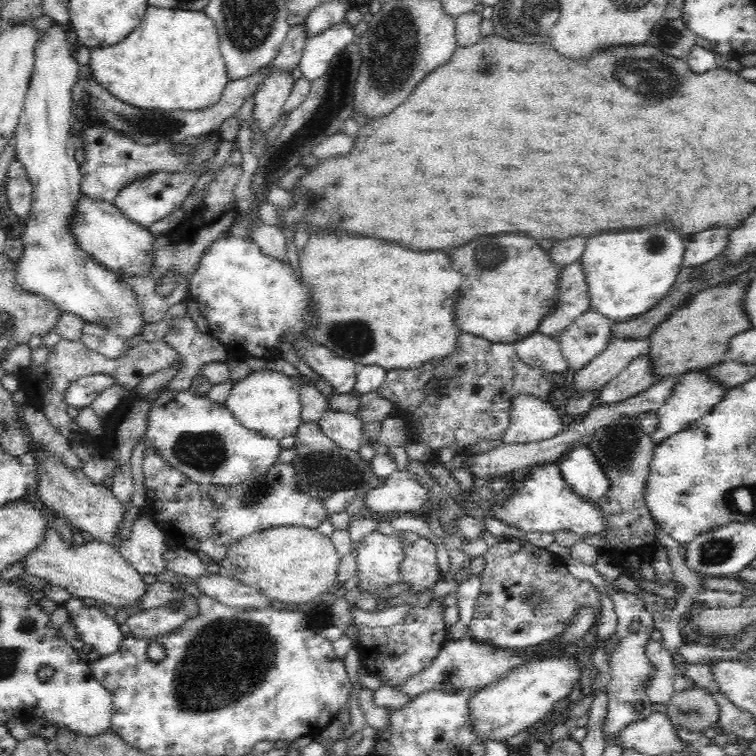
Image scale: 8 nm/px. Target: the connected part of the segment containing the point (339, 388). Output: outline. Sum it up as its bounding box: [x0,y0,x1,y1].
[306,346,356,394]

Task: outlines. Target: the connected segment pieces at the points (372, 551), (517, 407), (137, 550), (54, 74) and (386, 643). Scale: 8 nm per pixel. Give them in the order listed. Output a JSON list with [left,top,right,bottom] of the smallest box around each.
[[356,531,402,596],[499,397,565,444],[117,515,169,575],[14,22,148,343],[360,592,448,686]]

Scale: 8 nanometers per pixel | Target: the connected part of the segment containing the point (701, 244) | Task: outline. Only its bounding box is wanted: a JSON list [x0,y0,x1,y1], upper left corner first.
[682,228,728,267]

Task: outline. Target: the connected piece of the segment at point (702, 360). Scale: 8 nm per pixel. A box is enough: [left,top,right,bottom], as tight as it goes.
[647,278,752,378]

